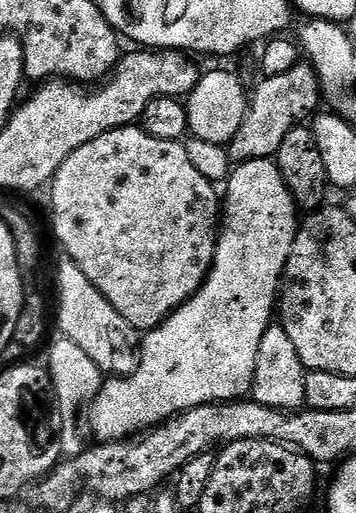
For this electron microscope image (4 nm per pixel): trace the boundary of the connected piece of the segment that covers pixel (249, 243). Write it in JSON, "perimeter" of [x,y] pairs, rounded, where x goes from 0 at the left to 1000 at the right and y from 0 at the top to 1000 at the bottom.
{"perimeter":[[[758,310],[660,320],[629,366],[629,413],[618,423],[612,478],[601,485],[590,534],[506,600],[396,659],[393,694],[376,725],[289,741],[275,768],[253,776],[236,815],[267,862],[348,860],[520,797],[601,784],[654,786],[705,764],[730,661],[742,661],[742,645],[753,645],[775,610],[792,532],[837,454],[843,415],[778,320]]]}

